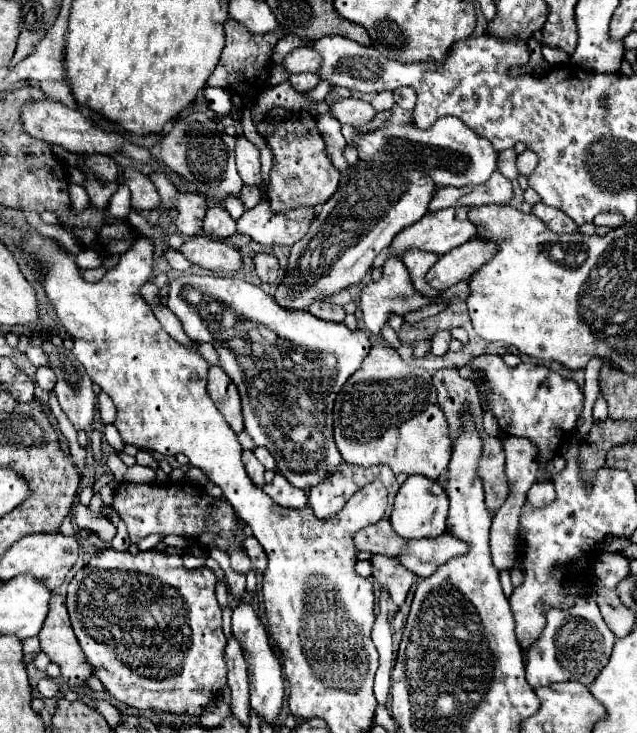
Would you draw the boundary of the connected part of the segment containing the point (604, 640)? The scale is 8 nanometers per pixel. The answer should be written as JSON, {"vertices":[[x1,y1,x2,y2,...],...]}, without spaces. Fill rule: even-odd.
{"vertices":[[578,592,576,604,570,610,548,610,546,612,546,630,540,634,534,648,526,650,526,680,532,688,550,686,556,682,576,680,590,686,600,670,608,664,612,646,616,638,612,638,610,628,606,626,596,602,588,592]]}

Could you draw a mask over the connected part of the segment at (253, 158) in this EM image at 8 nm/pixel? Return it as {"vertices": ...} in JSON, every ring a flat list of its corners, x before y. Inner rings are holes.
{"vertices":[[244,136,236,138,236,166,244,184,260,186,260,152]]}

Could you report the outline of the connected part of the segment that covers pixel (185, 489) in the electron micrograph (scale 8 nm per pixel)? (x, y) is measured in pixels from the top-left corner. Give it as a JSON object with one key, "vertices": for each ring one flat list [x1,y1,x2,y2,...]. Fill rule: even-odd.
{"vertices":[[120,482,114,490,112,506,128,526,128,536,132,542,140,542,144,536,160,532,160,534,178,534,184,538,192,538,202,542,204,546,220,546,230,552,230,562,236,572,246,574,250,570,250,558,246,558,244,550,236,544,234,534,238,528,236,514,228,502,220,498,208,496,204,490,188,486,188,484,136,484,136,482]]}

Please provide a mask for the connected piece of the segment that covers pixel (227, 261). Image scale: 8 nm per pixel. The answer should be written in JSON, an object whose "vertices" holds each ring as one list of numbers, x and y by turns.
{"vertices":[[194,236,178,248,190,262,206,270,228,274,242,268,242,254,230,242,214,242,206,236]]}

